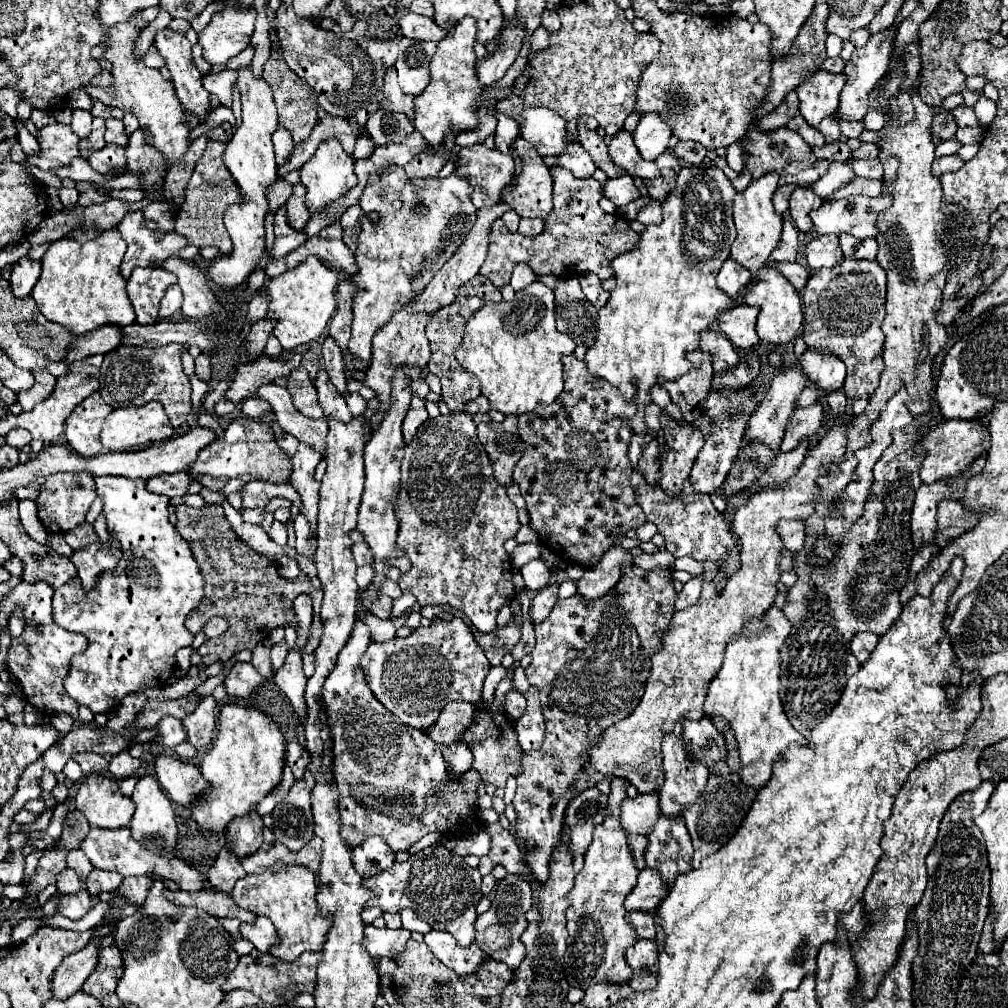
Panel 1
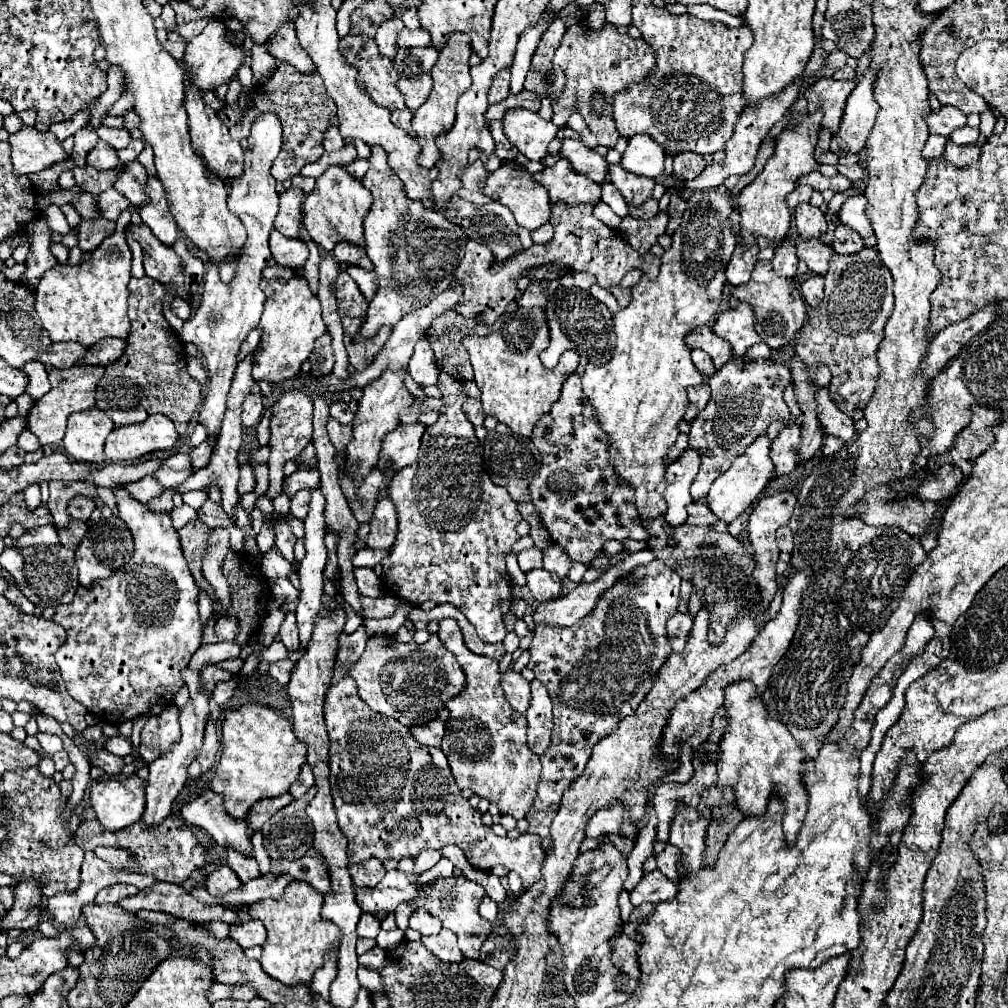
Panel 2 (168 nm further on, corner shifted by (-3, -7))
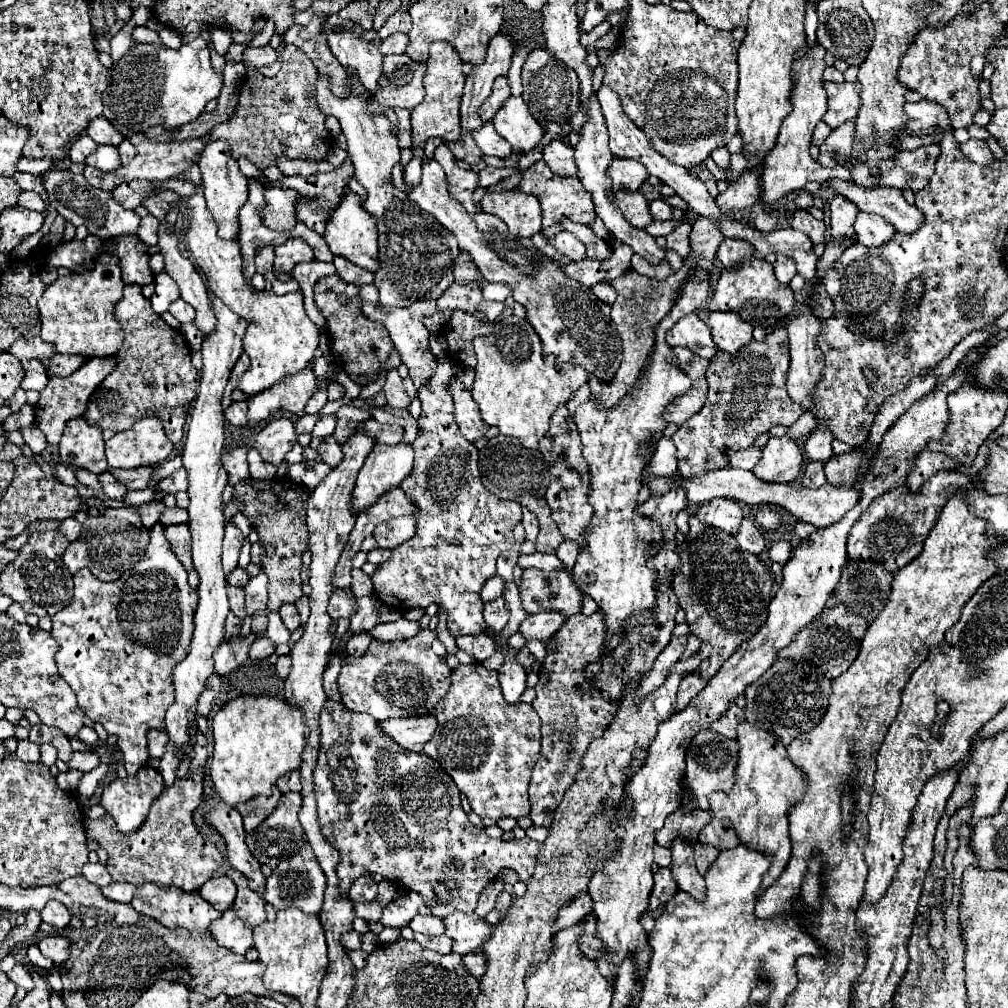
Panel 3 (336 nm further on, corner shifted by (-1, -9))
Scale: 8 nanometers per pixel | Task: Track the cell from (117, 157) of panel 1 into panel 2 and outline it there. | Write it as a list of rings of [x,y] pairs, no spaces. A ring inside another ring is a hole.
[[[131,161],[125,165],[125,173],[119,175],[115,189],[119,189],[119,193],[123,193],[131,205],[147,205],[147,171],[143,169],[143,165],[139,161]]]

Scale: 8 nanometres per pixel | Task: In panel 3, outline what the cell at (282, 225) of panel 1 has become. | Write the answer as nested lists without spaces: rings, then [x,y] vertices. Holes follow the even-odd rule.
[[[287,239],[283,245],[275,247],[275,271],[291,273],[301,261],[313,261],[313,251],[303,239]]]

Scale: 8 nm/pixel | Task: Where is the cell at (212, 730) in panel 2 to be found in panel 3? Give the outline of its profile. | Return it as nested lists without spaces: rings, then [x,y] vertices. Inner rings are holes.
[[[197,729],[195,739],[195,755],[191,759],[187,777],[177,779],[173,789],[169,787],[169,791],[163,791],[163,795],[155,799],[147,819],[137,831],[129,835],[119,833],[109,815],[85,819],[87,839],[97,841],[99,847],[103,847],[109,855],[107,871],[111,873],[113,881],[125,881],[135,887],[145,883],[173,885],[183,891],[193,891],[209,881],[211,875],[223,865],[223,855],[213,843],[207,843],[193,825],[193,811],[199,807],[203,795],[203,775],[207,763],[207,737]]]

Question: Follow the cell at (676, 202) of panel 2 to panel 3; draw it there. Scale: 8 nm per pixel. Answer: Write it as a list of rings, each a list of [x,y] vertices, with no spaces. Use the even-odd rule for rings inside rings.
[[[685,213],[681,225],[677,225],[669,235],[667,235],[667,249],[677,251],[683,259],[685,255],[689,255],[689,233],[691,233],[691,225],[693,225],[693,215]]]

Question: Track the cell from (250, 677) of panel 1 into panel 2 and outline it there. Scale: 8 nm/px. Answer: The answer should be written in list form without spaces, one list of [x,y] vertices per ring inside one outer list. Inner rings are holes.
[[[235,679],[219,681],[219,683],[215,685],[215,689],[213,689],[213,701],[215,701],[217,705],[223,705],[223,703],[227,703],[227,701],[231,699],[233,691],[235,691],[235,685],[237,685],[237,681],[235,681]]]

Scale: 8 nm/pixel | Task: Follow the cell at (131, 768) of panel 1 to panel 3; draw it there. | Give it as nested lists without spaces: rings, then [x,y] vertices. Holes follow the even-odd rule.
[[[87,751],[87,753],[73,753],[73,759],[71,759],[69,767],[71,769],[77,769],[77,771],[83,771],[83,773],[89,773],[99,763],[101,763],[99,761],[99,755],[95,751]]]

